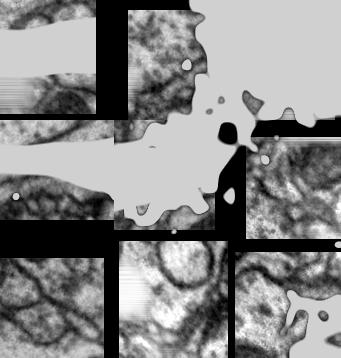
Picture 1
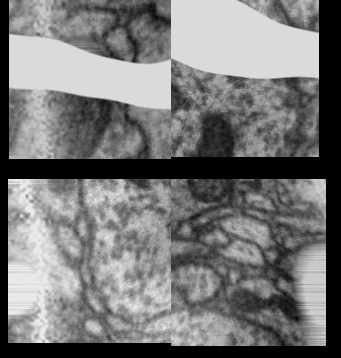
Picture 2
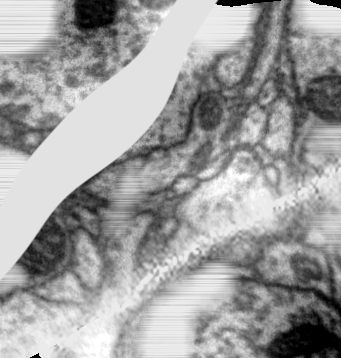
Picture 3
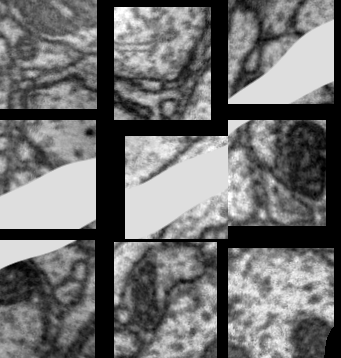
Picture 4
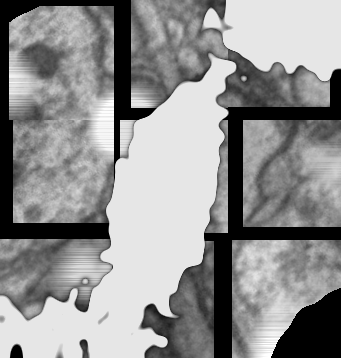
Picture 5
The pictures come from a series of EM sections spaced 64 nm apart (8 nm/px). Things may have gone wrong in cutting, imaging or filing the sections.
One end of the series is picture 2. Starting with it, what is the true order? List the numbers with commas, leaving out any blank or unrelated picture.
2, 3, 5, 1, 4

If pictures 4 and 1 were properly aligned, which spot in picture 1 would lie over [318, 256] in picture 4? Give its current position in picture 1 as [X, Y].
[288, 215]

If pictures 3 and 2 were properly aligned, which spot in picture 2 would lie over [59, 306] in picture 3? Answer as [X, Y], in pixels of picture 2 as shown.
[135, 44]

